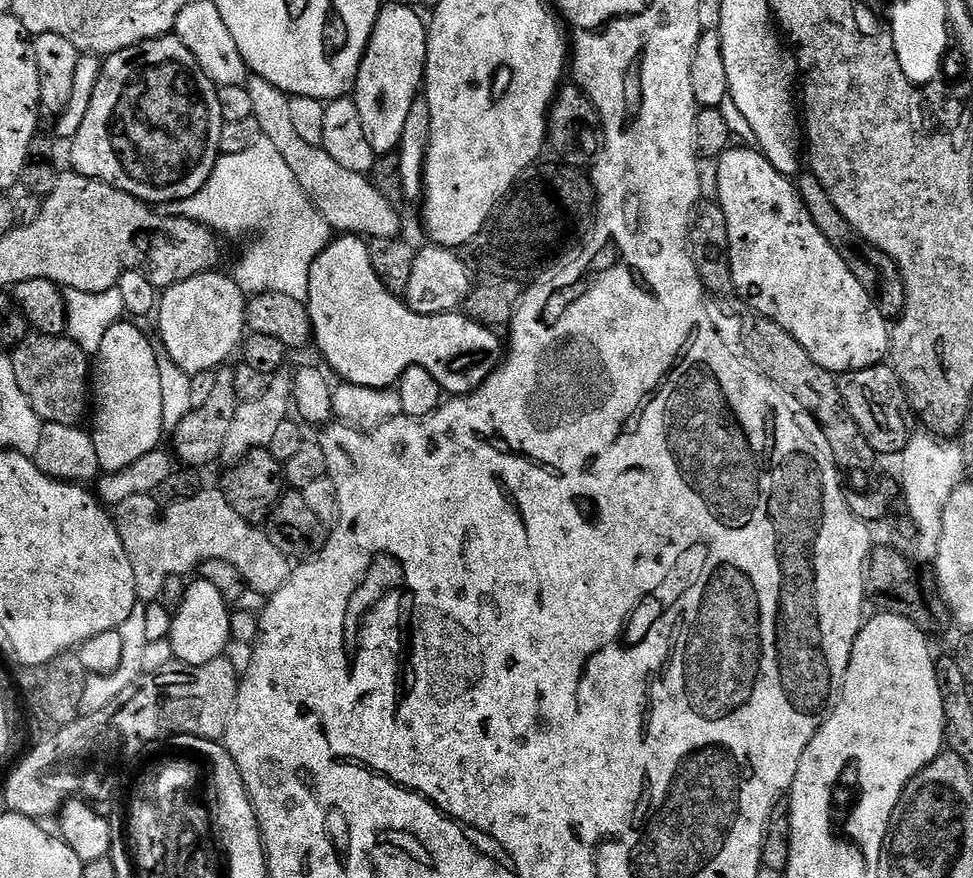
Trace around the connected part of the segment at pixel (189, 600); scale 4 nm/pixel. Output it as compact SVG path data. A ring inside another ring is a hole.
M201 578L184 592L184 601L172 620L172 655L181 665L202 666L211 660L219 660L228 648L228 639L232 636L232 616L230 605L224 600L218 586Z

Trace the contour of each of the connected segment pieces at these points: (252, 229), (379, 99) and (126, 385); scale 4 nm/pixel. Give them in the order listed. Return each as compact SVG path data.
M261 135L254 146L228 154L223 153L216 160L215 168L206 186L187 200L177 201L174 212L188 220L207 225L213 232L225 236L262 234L246 250L240 264L234 271L234 279L246 294L280 291L301 301L307 301L310 274L318 254L334 239L334 229L328 219L321 214L315 204L301 189L294 170L290 169L286 158L278 150L277 144L269 136Z
M385 3L378 14L368 49L364 51L364 61L354 89L354 99L360 111L364 129L370 138L370 144L374 146L378 154L395 153L399 149L411 107L414 106L416 98L421 95L428 66L428 30L429 25L425 17L423 20L414 9L407 8L404 4Z
M121 322L110 326L110 330L106 330L106 338L102 338L102 346L94 354L94 375L90 380L94 411L90 416L90 435L94 450L98 450L100 467L108 474L120 472L126 466L134 466L138 458L161 447L160 439L166 436L163 428L163 378L160 377L162 364L156 361L156 352L147 334L136 324L139 323Z

